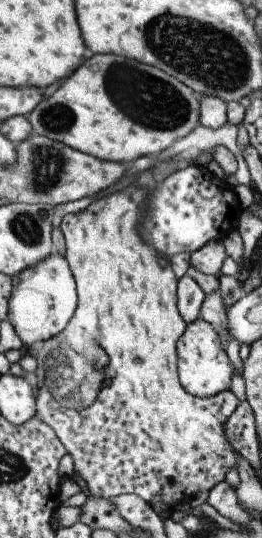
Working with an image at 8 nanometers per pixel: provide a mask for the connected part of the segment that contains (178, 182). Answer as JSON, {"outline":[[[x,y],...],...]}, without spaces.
{"outline":[[[195,165],[178,170],[161,181],[150,197],[146,199],[146,209],[148,214],[142,221],[140,235],[148,245],[153,246],[165,258],[170,258],[177,252],[191,254],[210,240],[222,240],[228,232],[238,228],[238,220],[243,211],[235,193],[223,179],[217,179],[206,168]]]}

